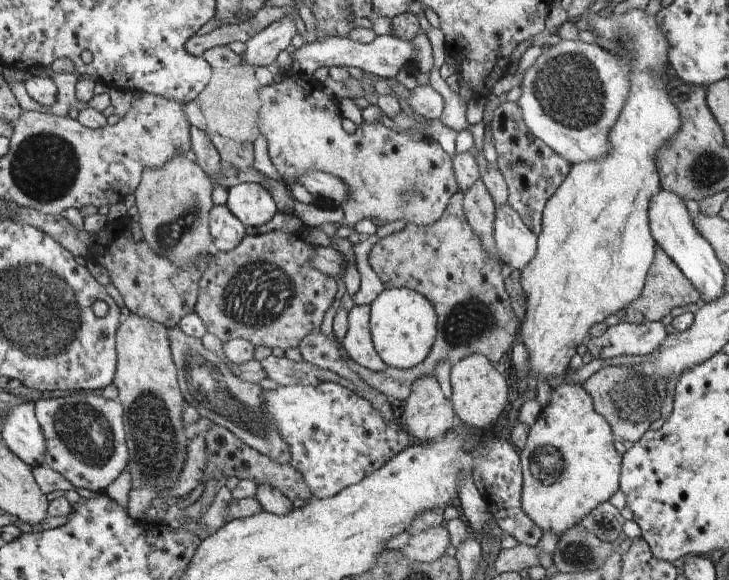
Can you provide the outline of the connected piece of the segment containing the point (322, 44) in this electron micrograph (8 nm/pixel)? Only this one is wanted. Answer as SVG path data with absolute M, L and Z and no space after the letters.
M378 35L373 42L362 44L358 41L351 40L348 37L328 36L323 40L317 40L304 44L301 48L296 49L292 57L292 67L290 73L294 75L303 75L312 79L313 72L320 66L329 67L346 67L354 68L358 71L371 72L376 77L392 78L402 70L404 66L408 66L410 62L414 62L418 56L418 50L414 48L411 40L402 40L392 35Z

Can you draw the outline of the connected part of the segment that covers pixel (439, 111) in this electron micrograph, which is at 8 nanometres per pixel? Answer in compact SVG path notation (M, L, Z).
M429 83L412 89L410 96L406 99L406 104L414 114L431 120L440 118L444 114L445 98Z

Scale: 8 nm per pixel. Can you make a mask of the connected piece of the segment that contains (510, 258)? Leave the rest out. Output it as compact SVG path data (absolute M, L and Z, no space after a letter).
M509 203L495 212L494 240L496 255L512 269L521 271L537 251L536 234L522 222L520 214Z

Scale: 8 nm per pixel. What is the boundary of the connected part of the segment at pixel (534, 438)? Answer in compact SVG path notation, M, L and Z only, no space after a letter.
M562 384L553 389L538 421L530 427L526 446L520 452L523 472L521 507L526 516L544 531L557 536L580 524L594 508L609 502L620 491L623 456L614 448L612 425L593 407L593 397L583 385Z

